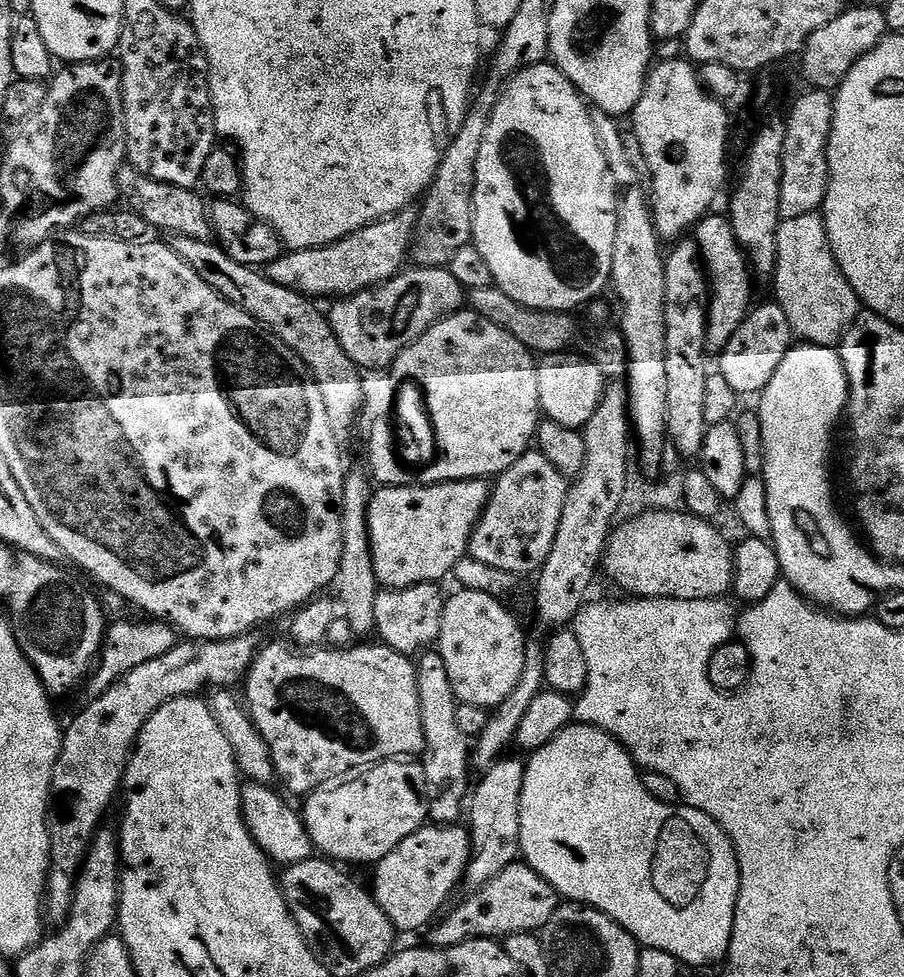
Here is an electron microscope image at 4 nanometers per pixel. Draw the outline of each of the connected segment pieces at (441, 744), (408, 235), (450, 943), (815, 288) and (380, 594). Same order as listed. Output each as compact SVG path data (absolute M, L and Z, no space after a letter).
M425 651L415 666L424 730L422 763L428 783L428 815L437 825L452 826L459 821L456 820L459 816L461 819L465 815L470 800L470 739L458 726L459 703L439 651Z
M415 207L403 208L401 212L395 212L390 217L375 220L363 232L350 234L338 242L327 244L325 248L297 248L285 251L274 263L267 265L266 274L278 286L293 288L309 298L317 298L316 296L343 298L356 296L360 292L365 292L367 288L379 288L393 280L399 272L405 271L410 260L417 219L418 212Z
M517 860L498 877L477 889L470 898L441 917L428 931L427 943L433 948L453 948L467 940L502 940L518 933L539 933L560 909L560 893L527 864Z
M807 212L802 214L802 218L781 220L776 237L778 262L774 277L774 300L785 311L793 337L823 348L836 348L849 326L860 315L862 305L850 282L846 282L846 274L842 274L842 266L838 266L834 250L830 250L823 215L820 212Z
M439 583L419 584L409 588L384 588L377 591L374 598L374 618L376 626L375 635L384 643L387 648L393 648L398 654L409 658L416 658L425 650L431 649L439 641L442 634L442 614L444 613L444 601L446 592L440 589Z

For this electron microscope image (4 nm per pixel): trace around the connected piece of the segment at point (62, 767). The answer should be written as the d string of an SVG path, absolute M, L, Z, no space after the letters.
M247 635L235 636L229 640L177 643L176 648L162 654L162 658L142 662L142 666L130 670L130 674L118 678L118 682L114 682L110 690L106 690L106 694L102 694L97 700L85 703L85 708L69 724L66 724L62 732L64 741L60 747L52 779L52 800L55 810L48 813L50 870L48 886L44 889L44 919L49 925L61 926L67 921L75 898L77 876L83 870L89 845L105 823L104 815L107 814L112 799L115 796L117 799L121 791L124 772L128 769L128 760L148 719L162 706L166 706L166 702L180 700L184 696L196 696L207 684L213 684L211 687L216 690L228 690L239 685L247 676L258 651L258 644L255 644L252 639L251 635Z

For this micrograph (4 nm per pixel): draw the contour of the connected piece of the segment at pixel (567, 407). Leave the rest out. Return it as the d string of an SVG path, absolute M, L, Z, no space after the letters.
M570 354L549 355L538 367L538 398L540 411L549 420L570 429L582 430L604 394L606 379L599 363L579 360Z

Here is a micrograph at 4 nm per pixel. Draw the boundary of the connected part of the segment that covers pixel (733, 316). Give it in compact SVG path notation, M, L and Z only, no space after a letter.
M709 214L705 216L694 229L694 241L699 248L699 256L710 281L707 347L713 353L720 354L734 337L735 331L742 326L753 307L754 273L748 266L748 256L742 250L738 238L734 238L732 222L727 215Z

